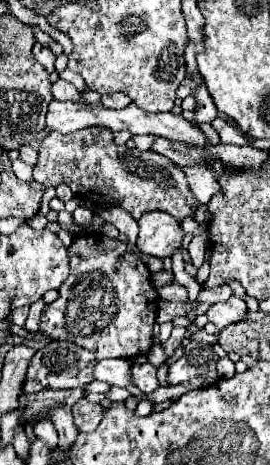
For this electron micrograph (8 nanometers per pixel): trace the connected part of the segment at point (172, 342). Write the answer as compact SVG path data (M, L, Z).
M174 326L174 328L172 328L172 334L170 334L168 342L164 344L166 356L172 356L172 354L174 354L174 350L176 350L176 348L182 344L184 336L186 336L186 328L180 328L180 326Z

